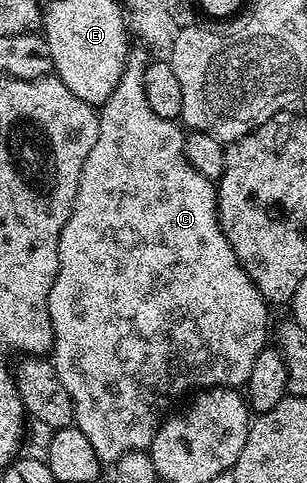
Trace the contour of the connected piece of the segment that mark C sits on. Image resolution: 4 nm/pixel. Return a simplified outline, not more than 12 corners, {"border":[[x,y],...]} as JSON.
{"border":[[132,48],[59,236],[101,463],[246,386],[269,305]]}

